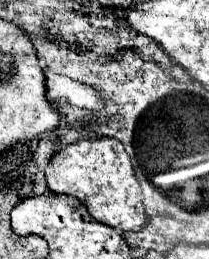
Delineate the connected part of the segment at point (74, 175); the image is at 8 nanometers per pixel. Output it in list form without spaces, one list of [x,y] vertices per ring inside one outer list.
[[[105,136],[87,138],[57,150],[45,168],[45,178],[51,192],[75,196],[87,206],[93,218],[111,228],[127,232],[139,230],[145,224],[141,186],[135,178],[131,158],[125,154],[125,148],[119,140]]]

